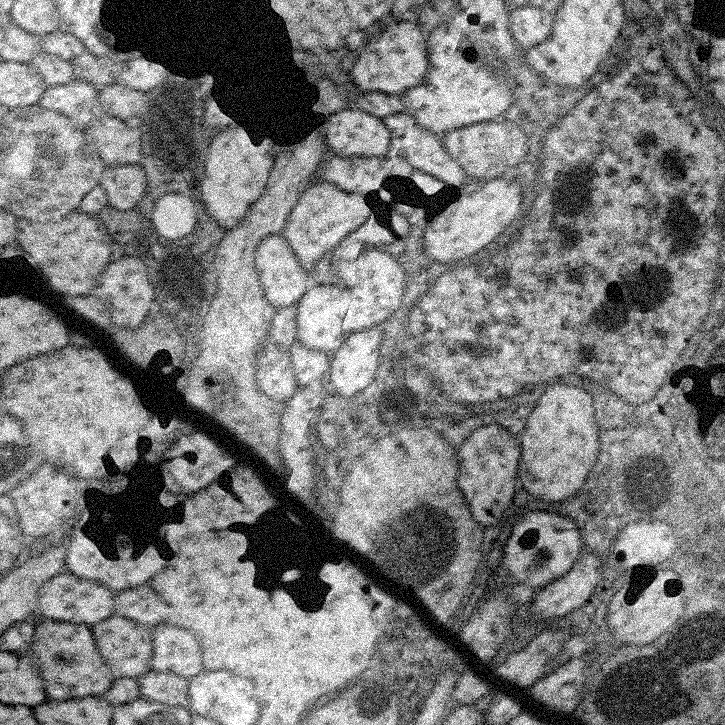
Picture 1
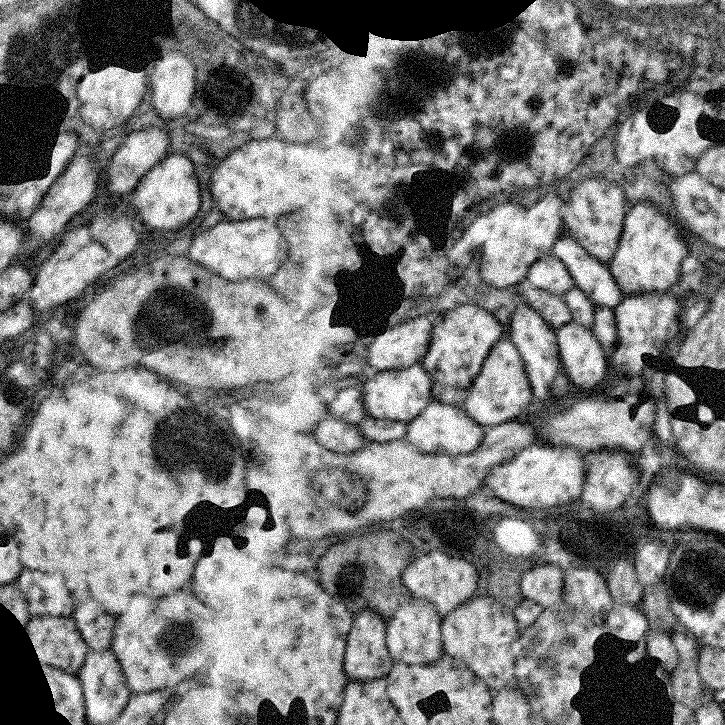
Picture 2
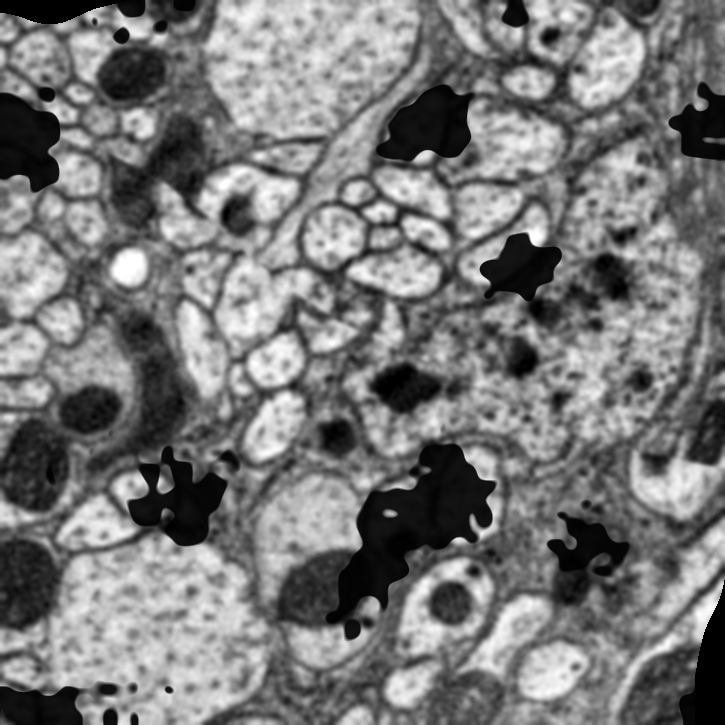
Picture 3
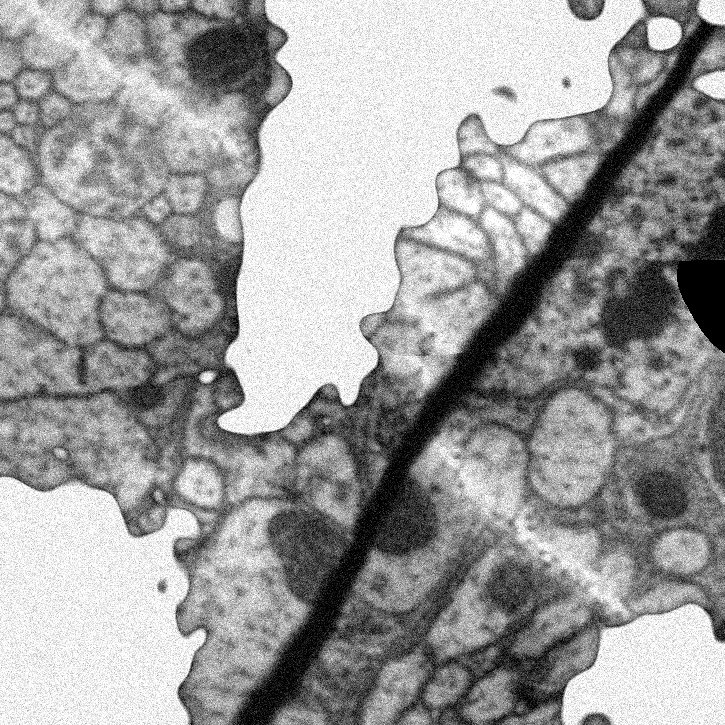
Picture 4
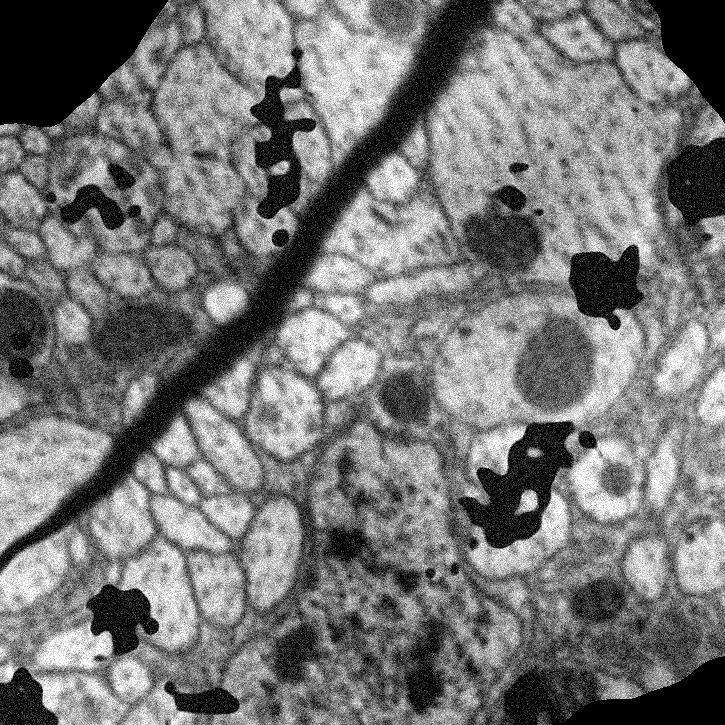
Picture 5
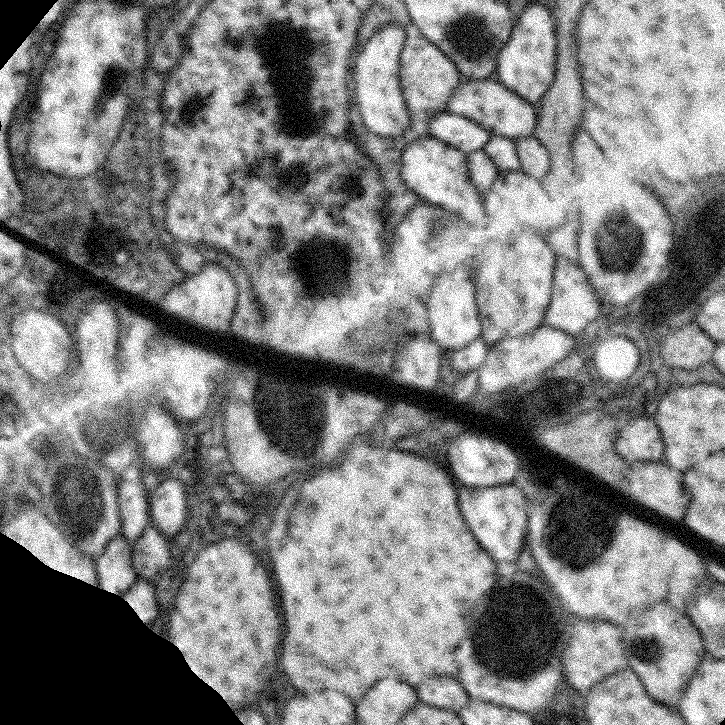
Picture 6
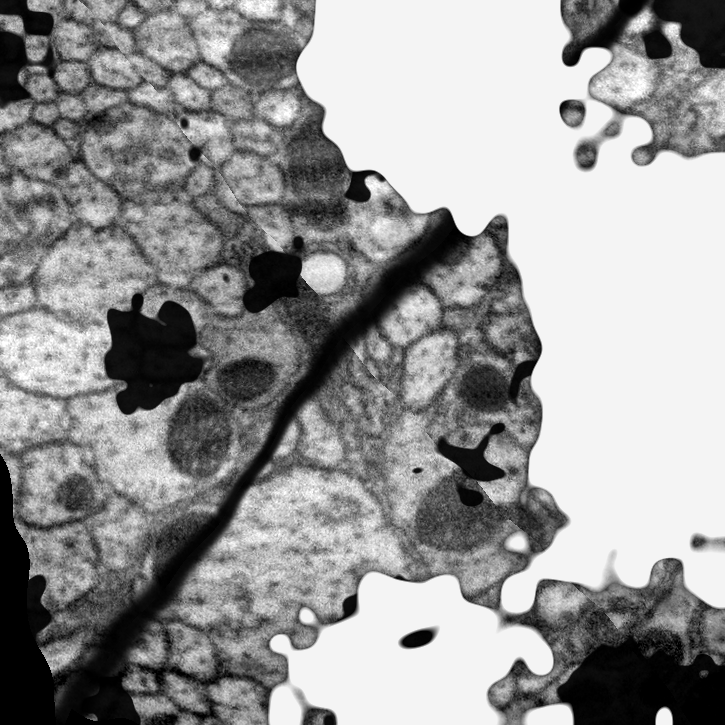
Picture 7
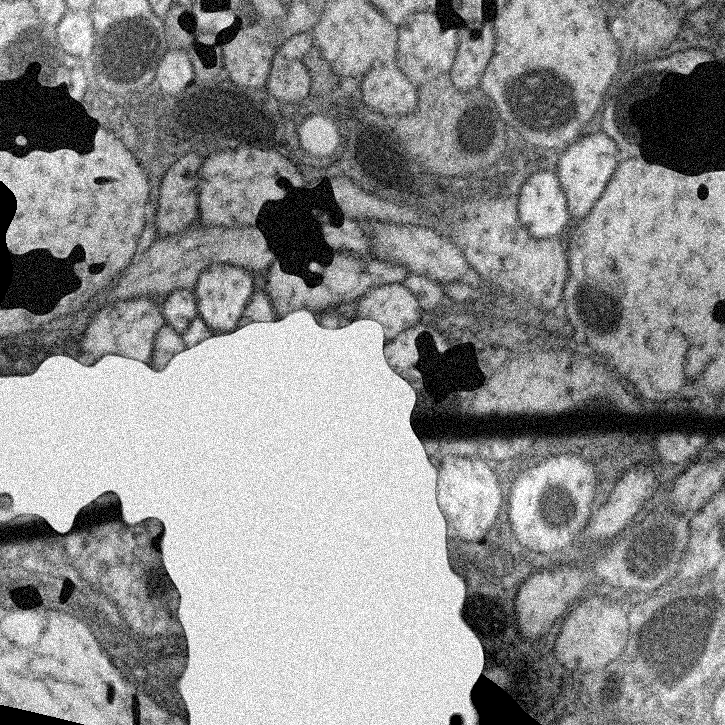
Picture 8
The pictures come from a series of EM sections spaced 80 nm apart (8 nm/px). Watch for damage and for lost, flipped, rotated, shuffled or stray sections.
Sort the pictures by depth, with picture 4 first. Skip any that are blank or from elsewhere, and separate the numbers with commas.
4, 2, 1, 5, 8, 7, 3, 6

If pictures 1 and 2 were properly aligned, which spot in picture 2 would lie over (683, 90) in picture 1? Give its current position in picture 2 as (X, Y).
(612, 32)

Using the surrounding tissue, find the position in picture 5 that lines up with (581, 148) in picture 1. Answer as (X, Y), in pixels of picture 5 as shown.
(262, 674)

